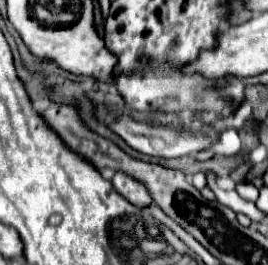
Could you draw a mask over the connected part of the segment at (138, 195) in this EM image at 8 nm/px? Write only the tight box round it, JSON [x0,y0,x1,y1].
[112,171,152,209]

